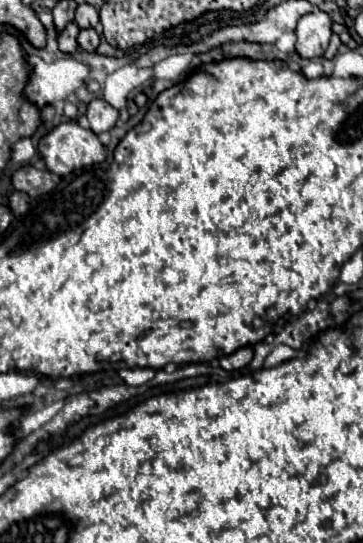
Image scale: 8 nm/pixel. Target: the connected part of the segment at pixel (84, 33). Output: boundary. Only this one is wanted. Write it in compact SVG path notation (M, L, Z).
M82 29L82 31L78 33L78 45L80 45L84 51L96 51L98 41L100 41L100 37L98 37L98 33L96 33L94 29Z

